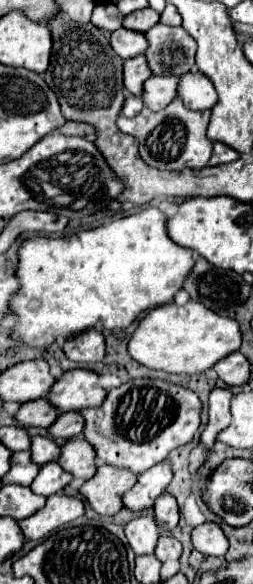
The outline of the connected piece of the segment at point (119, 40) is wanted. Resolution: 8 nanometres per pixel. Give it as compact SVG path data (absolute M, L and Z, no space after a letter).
M120 27L118 31L114 31L110 35L110 45L122 59L132 59L132 57L142 55L146 51L148 41L146 41L146 37L142 33Z

